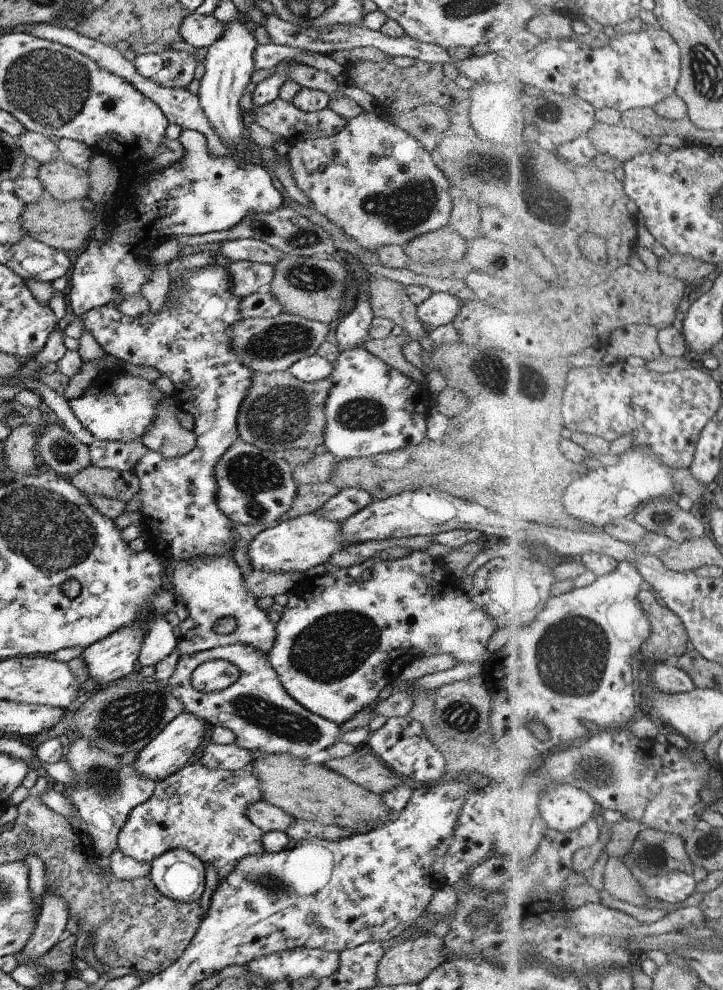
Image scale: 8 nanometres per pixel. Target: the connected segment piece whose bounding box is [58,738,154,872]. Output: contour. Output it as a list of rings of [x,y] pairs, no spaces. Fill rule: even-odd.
[[[77,738],[69,746],[67,754],[63,756],[63,760],[69,763],[69,766],[74,772],[74,781],[76,785],[74,787],[58,787],[63,790],[71,790],[71,802],[73,802],[74,807],[77,812],[87,824],[87,835],[92,842],[94,848],[94,854],[96,856],[96,865],[100,867],[103,871],[109,870],[110,872],[110,856],[111,853],[117,849],[116,838],[121,826],[125,822],[128,812],[138,804],[145,802],[152,794],[154,782],[149,779],[139,776],[129,765],[119,764],[118,758],[109,754],[108,752],[96,749],[89,741],[85,739]]]

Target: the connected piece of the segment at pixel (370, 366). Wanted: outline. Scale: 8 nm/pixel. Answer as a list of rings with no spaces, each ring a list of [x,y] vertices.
[[[362,346],[341,350],[329,378],[332,384],[322,408],[325,421],[322,444],[337,460],[388,453],[419,444],[426,438],[426,414],[431,405],[426,384],[418,386],[417,381],[392,369]]]

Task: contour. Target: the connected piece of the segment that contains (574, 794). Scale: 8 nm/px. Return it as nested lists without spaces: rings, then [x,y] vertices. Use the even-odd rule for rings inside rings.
[[[553,784],[555,790],[549,790],[549,794],[541,798],[541,808],[533,808],[544,817],[548,831],[568,833],[596,814],[598,804],[588,792],[570,784]]]

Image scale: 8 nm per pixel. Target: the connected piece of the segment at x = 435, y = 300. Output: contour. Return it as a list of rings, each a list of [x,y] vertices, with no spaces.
[[[436,292],[417,305],[417,318],[433,328],[451,323],[462,302],[449,293]]]

